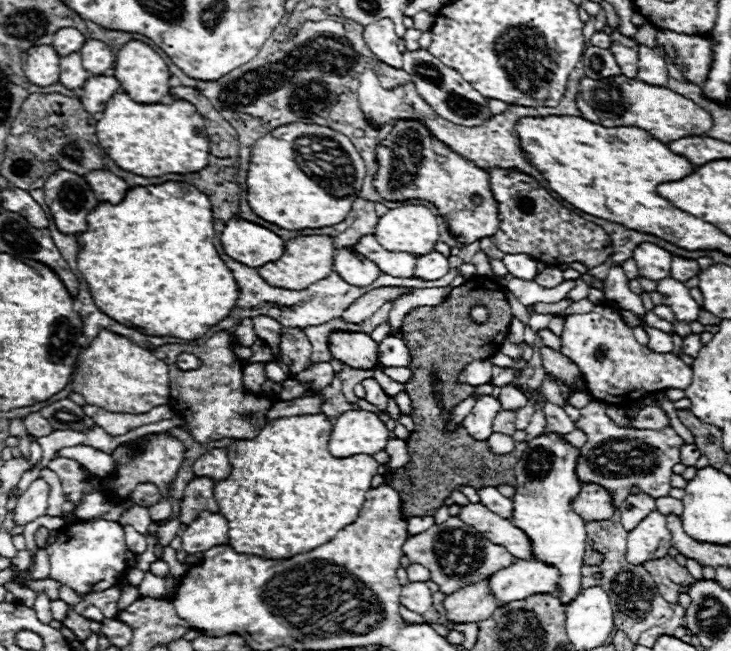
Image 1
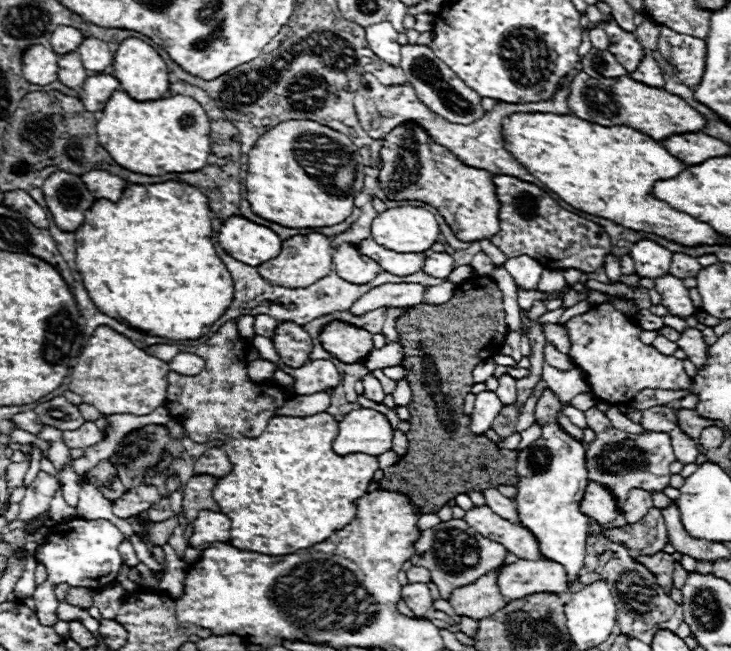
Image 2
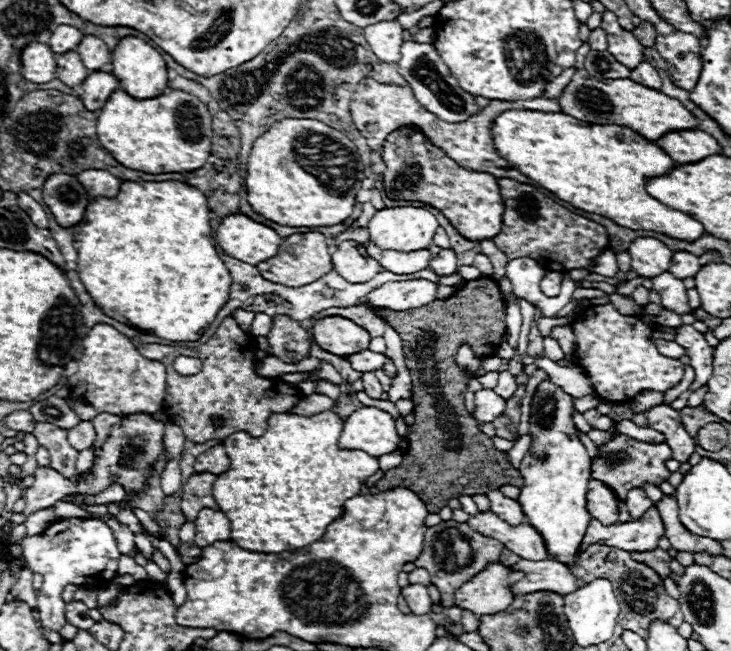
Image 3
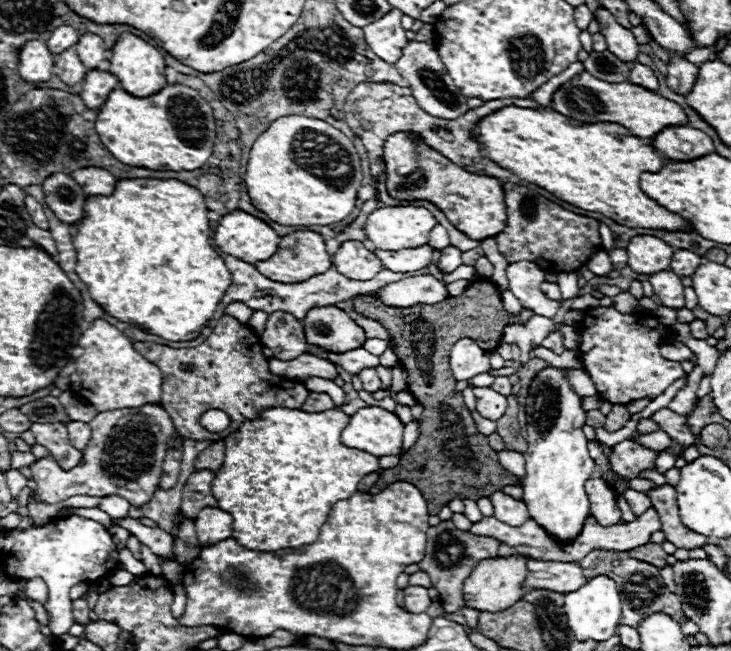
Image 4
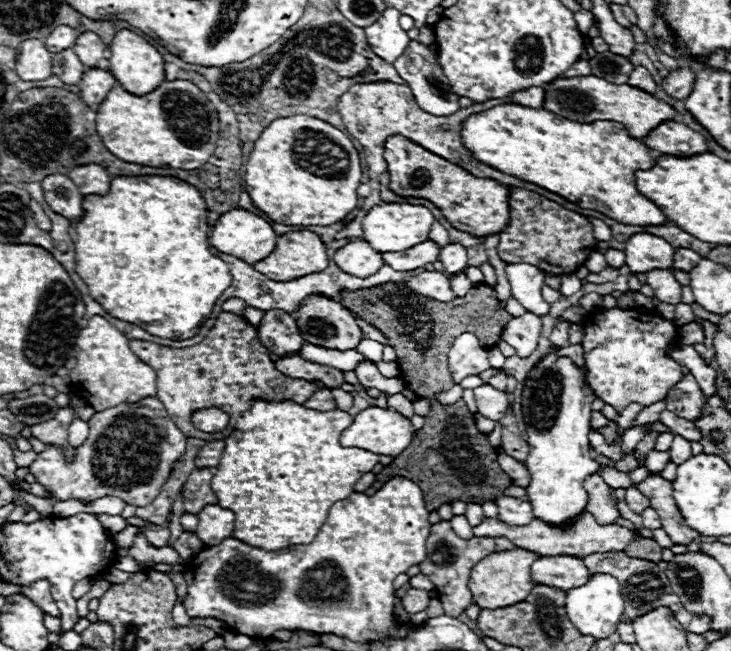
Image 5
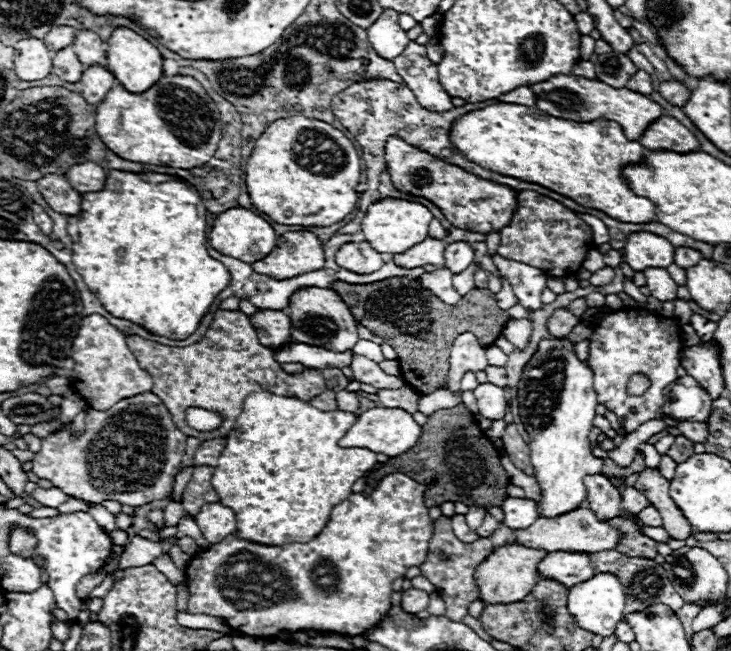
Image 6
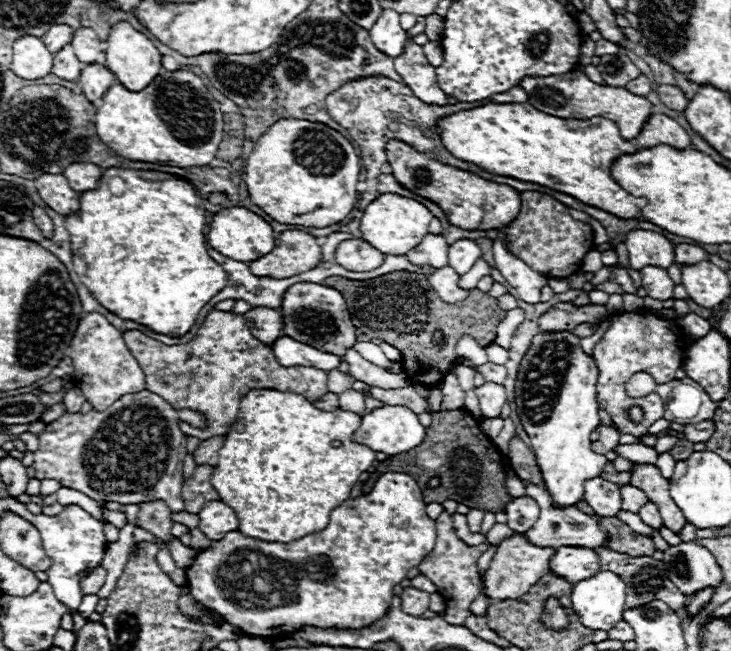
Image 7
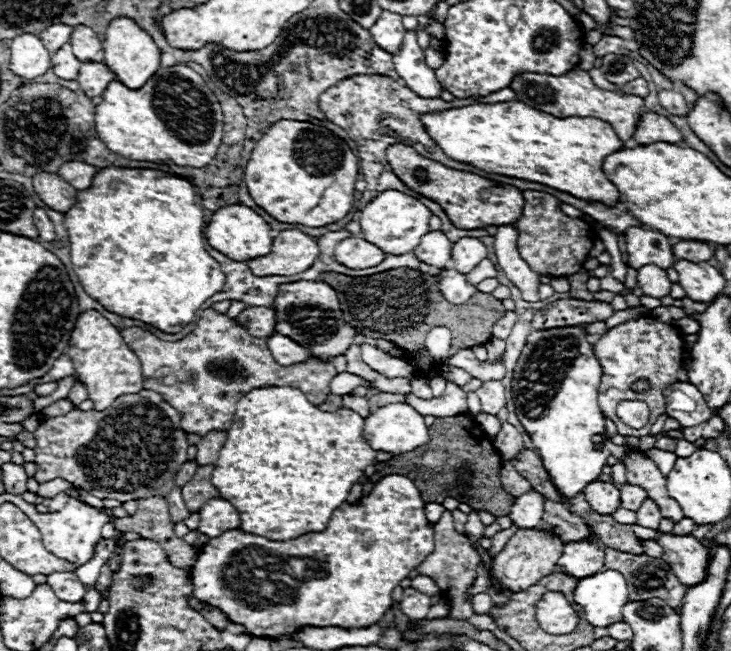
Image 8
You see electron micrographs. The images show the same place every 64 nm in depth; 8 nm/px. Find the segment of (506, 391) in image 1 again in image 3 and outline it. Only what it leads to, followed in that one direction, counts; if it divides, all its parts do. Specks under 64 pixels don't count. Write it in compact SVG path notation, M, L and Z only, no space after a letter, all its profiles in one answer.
M500 372L500 378L498 378L494 392L502 394L502 398L508 400L516 392L516 378L510 372Z

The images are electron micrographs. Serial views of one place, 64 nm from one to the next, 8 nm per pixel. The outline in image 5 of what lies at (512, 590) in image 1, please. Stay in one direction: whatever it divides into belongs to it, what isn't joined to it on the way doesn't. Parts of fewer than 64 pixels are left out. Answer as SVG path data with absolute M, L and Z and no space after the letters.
M538 558L530 568L530 578L534 584L554 586L560 590L572 590L584 586L590 580L590 574L582 562L582 558Z

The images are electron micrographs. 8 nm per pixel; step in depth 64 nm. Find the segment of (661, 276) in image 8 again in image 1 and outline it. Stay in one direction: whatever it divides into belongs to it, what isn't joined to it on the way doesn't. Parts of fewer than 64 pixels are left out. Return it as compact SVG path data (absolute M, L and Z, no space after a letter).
M664 278L658 282L658 292L664 296L664 304L672 308L676 320L680 322L696 322L700 316L700 306L696 304L696 300L690 296L690 290L674 280L674 278Z

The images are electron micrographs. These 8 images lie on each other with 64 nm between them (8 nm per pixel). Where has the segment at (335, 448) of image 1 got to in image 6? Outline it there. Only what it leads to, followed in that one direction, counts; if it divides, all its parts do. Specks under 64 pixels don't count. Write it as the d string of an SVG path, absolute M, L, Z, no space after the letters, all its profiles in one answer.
M376 406L358 416L358 422L354 422L354 426L344 434L340 446L362 446L362 448L374 450L378 454L382 452L386 456L398 456L416 444L420 432L422 432L422 428L414 422L412 414L408 414L406 410Z

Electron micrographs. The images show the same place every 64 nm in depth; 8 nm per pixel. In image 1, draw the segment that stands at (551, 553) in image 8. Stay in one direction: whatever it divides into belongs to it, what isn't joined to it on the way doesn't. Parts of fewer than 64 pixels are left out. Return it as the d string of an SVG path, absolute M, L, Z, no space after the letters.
M482 580L478 584L470 584L466 588L460 588L444 598L444 610L446 618L450 622L462 624L462 622L482 622L490 618L490 614L500 604L488 594L488 580Z

